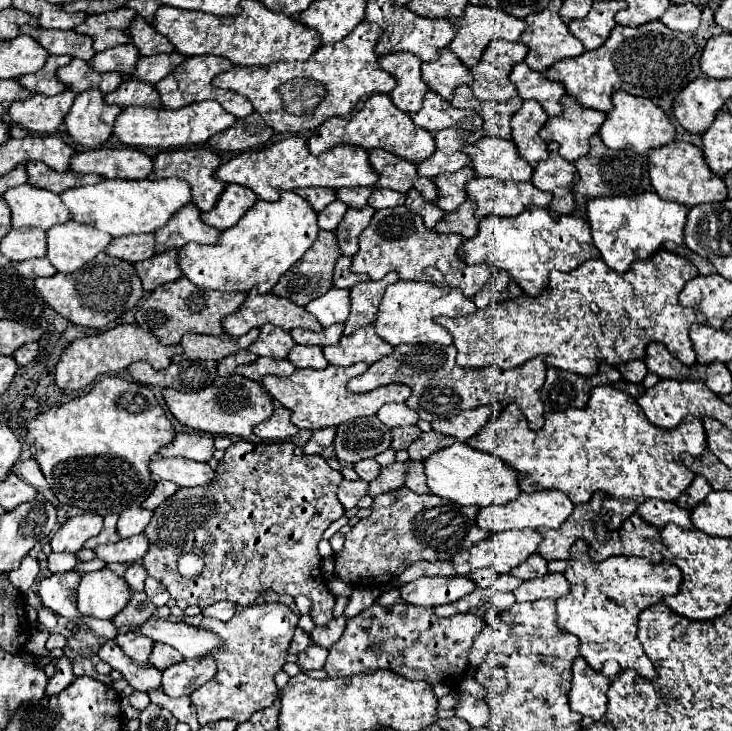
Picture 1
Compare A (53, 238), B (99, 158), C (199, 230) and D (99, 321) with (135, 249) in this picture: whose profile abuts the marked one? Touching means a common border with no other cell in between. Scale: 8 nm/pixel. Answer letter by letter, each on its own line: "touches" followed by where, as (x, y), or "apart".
A: touches (109, 244)
B: apart
C: touches (154, 243)
D: touches (119, 258)

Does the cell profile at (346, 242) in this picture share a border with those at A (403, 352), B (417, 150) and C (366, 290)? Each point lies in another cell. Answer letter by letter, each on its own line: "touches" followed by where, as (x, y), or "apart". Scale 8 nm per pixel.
A: apart
B: apart
C: apart

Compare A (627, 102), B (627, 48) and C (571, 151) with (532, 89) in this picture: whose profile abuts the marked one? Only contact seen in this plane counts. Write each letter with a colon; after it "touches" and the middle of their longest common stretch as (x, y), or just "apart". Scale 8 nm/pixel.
A: apart
B: touches (557, 81)
C: touches (562, 108)

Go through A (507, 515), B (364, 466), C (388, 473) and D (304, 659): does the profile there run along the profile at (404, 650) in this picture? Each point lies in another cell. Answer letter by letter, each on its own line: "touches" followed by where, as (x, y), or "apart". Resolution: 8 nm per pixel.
A: apart
B: apart
C: apart
D: touches (326, 659)

